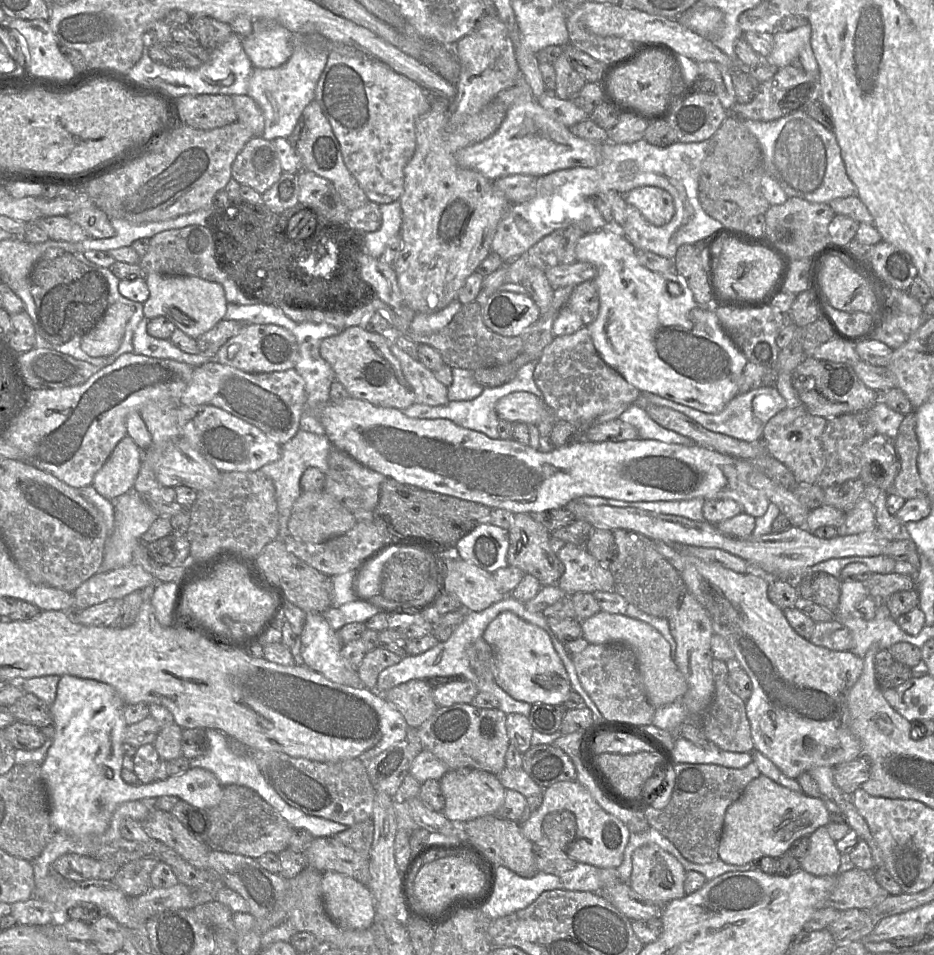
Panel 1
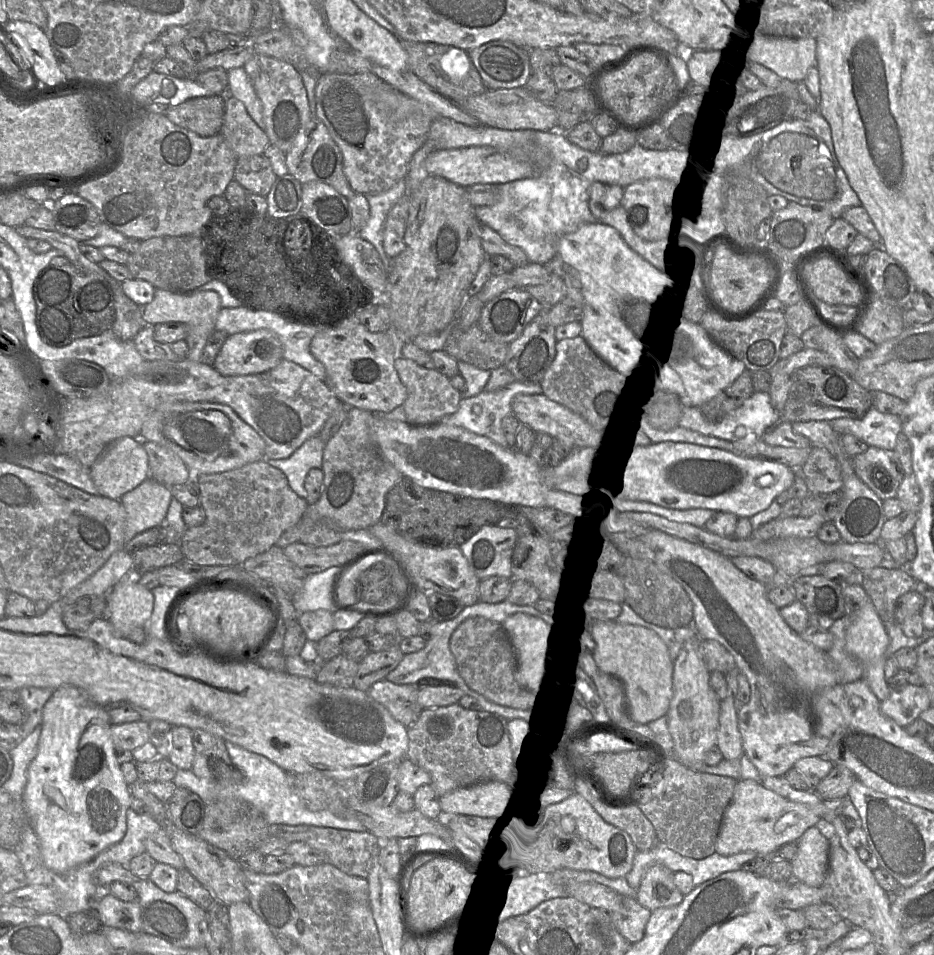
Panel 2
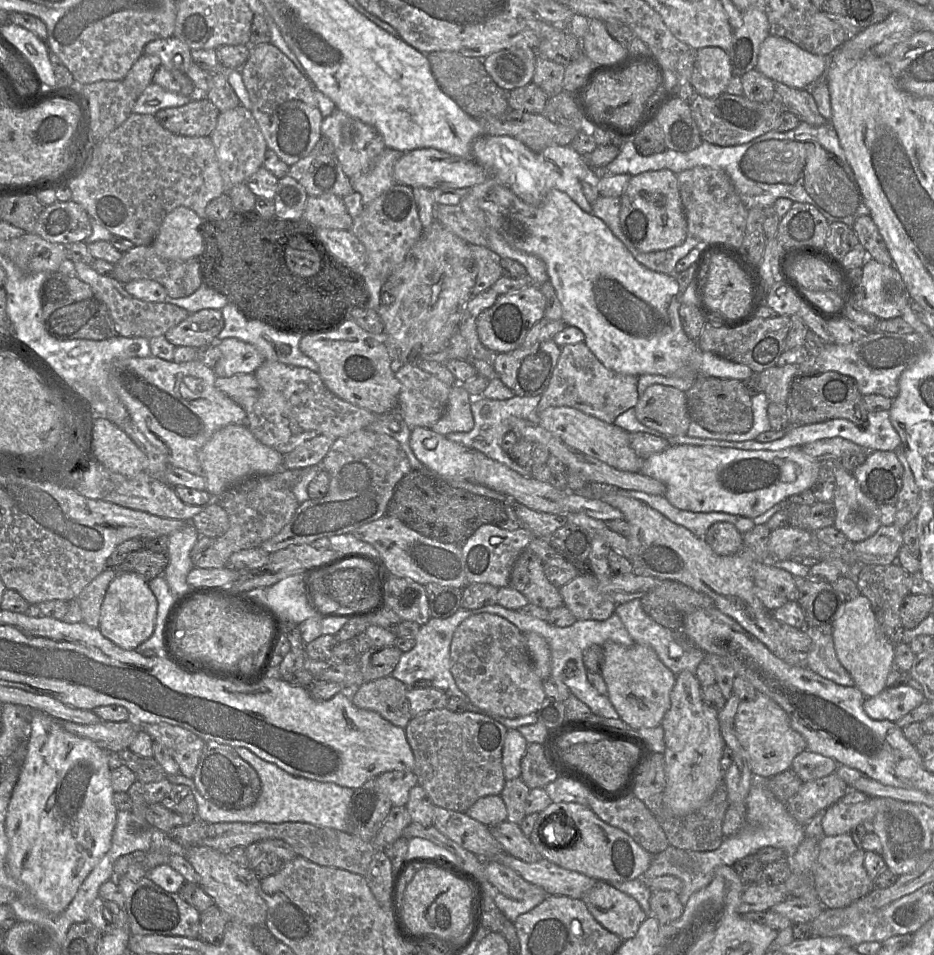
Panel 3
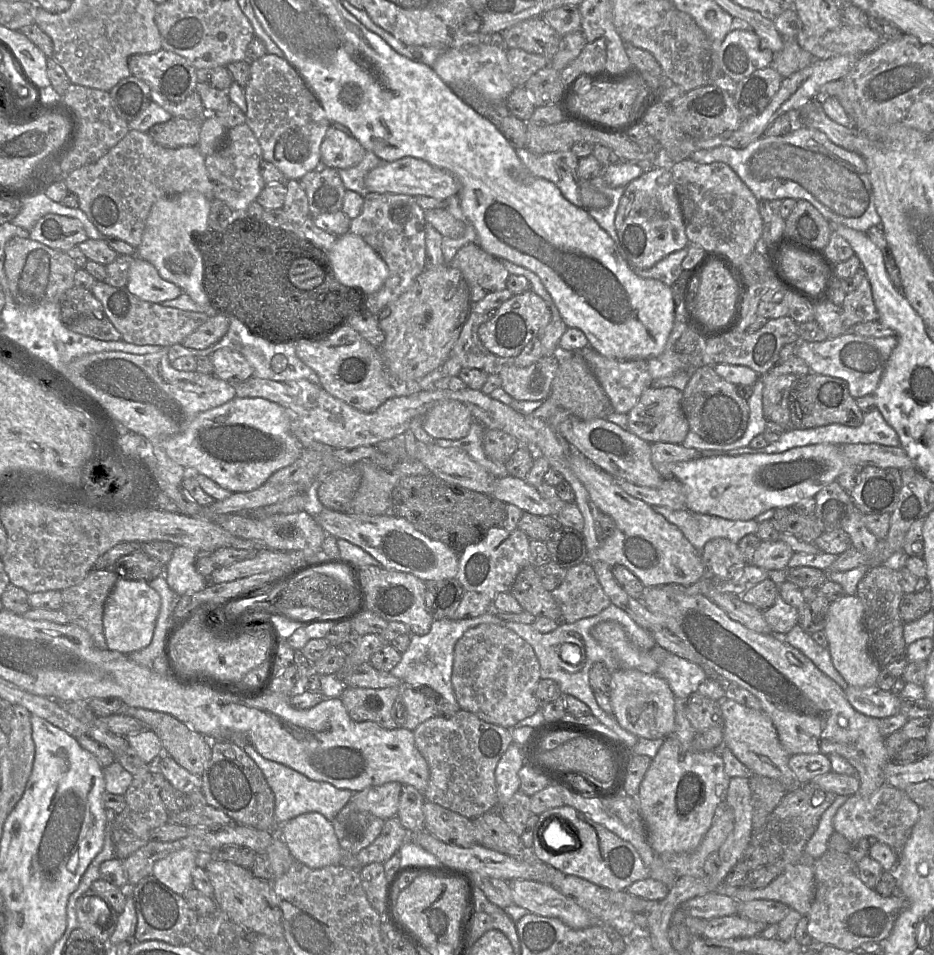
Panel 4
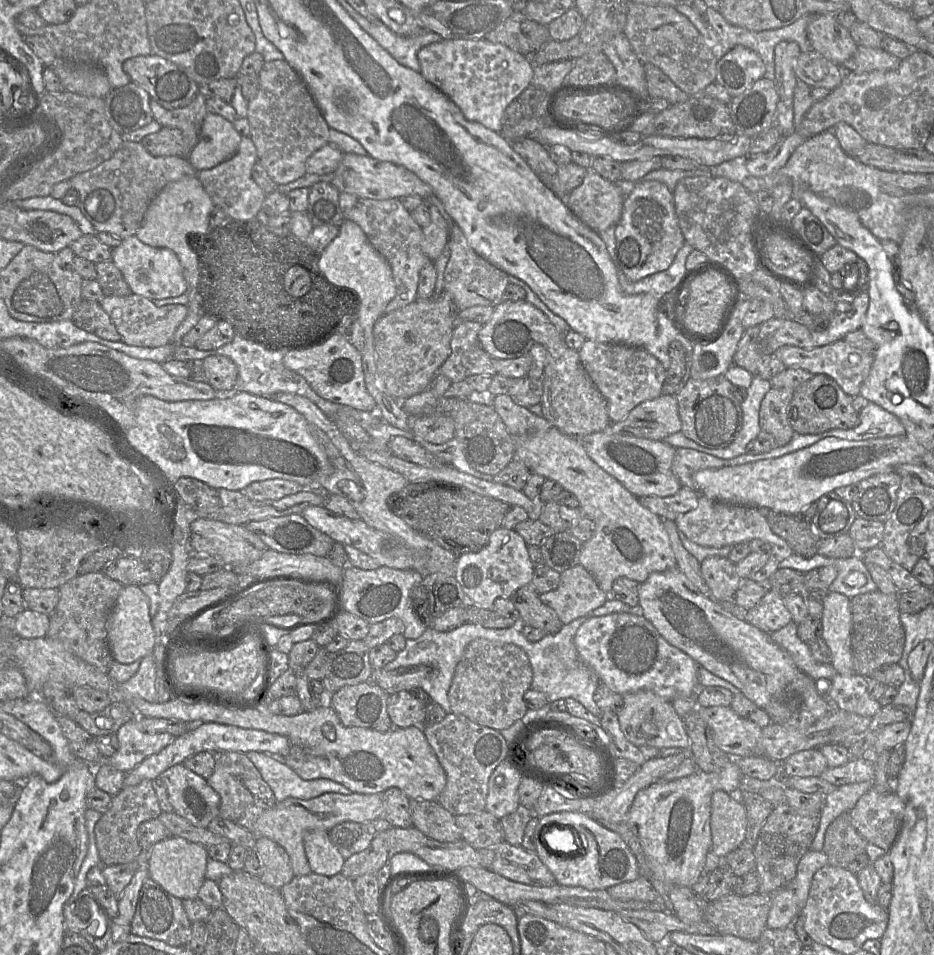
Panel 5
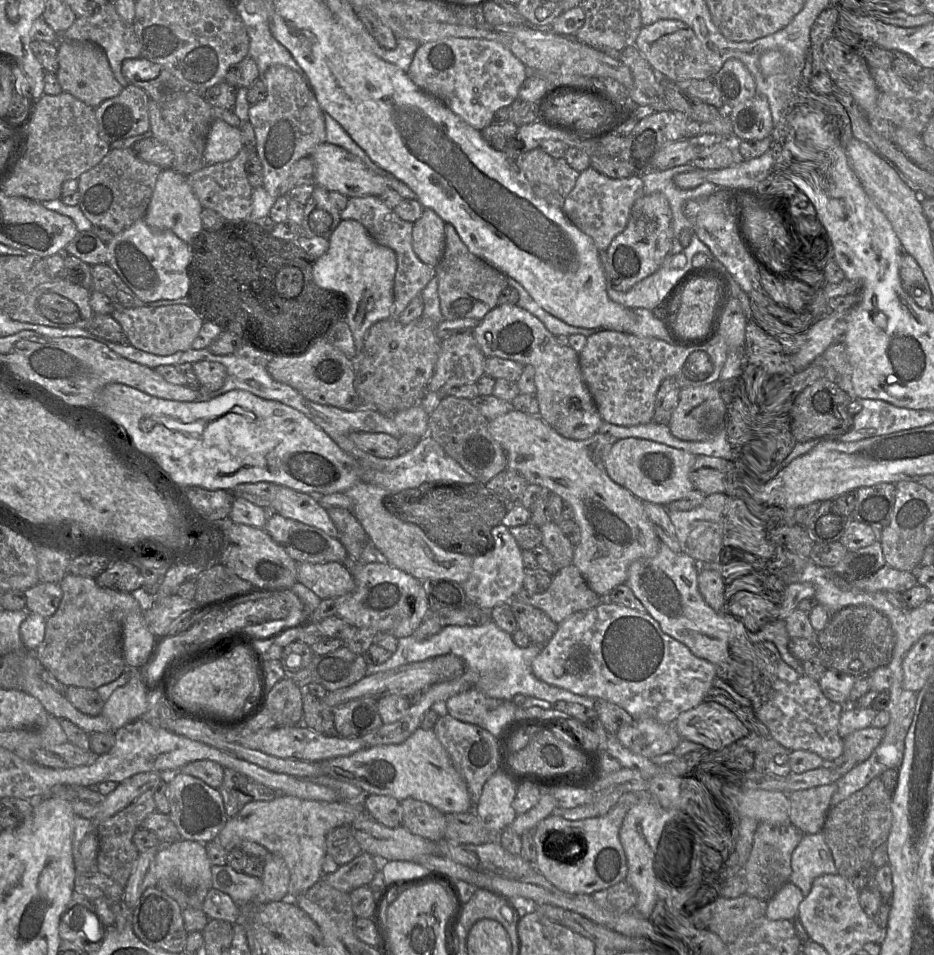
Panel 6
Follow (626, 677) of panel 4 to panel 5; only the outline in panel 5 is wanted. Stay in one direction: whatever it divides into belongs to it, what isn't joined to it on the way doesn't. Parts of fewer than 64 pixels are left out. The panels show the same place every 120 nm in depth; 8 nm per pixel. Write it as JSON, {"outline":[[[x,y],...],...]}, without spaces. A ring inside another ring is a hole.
{"outline":[[[639,690],[623,695],[623,705],[617,712],[620,729],[626,739],[637,747],[648,745],[657,749],[690,747],[690,739],[684,728],[683,718],[677,714],[670,700],[653,691]]]}

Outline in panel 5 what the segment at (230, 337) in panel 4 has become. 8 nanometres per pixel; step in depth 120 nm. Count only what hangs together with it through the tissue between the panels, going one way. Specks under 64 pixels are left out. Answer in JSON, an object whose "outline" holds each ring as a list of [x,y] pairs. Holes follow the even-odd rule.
{"outline":[[[236,332],[233,340],[214,350],[201,351],[195,347],[178,346],[173,352],[172,359],[176,361],[194,361],[204,360],[209,356],[221,355],[229,357],[238,367],[237,381],[230,391],[235,392],[248,392],[250,394],[271,398],[273,395],[279,392],[288,392],[300,395],[309,399],[314,403],[326,416],[333,418],[337,413],[339,405],[330,401],[327,401],[320,397],[312,388],[308,385],[306,380],[298,373],[287,369],[283,364],[283,358],[286,351],[269,351],[263,348],[260,344],[250,341],[244,338],[242,335]]]}

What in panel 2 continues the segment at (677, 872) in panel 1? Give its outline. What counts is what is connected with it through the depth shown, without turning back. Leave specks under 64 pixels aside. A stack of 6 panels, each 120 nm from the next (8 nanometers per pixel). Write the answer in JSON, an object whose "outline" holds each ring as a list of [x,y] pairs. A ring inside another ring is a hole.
{"outline":[[[663,865],[648,868],[637,888],[636,901],[652,912],[680,904],[684,895],[676,887],[673,874]]]}

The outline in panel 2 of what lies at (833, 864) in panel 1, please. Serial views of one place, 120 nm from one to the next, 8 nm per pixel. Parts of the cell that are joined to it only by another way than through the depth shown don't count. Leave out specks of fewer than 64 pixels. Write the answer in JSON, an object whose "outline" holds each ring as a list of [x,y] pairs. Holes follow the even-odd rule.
{"outline":[[[816,826],[808,828],[798,839],[798,851],[791,861],[793,881],[820,887],[826,878],[829,839]]]}

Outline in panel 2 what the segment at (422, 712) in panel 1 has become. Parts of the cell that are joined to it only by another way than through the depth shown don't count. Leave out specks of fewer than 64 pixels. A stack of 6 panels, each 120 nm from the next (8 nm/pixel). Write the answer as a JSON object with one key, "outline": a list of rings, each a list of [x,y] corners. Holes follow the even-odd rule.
{"outline":[[[382,679],[374,683],[367,693],[382,704],[396,721],[409,727],[423,710],[417,701],[418,686],[422,685],[397,685]]]}

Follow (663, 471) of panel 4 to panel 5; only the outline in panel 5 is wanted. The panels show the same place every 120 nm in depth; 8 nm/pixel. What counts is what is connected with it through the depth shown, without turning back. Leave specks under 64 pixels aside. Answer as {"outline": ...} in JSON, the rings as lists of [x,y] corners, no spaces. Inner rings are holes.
{"outline":[[[675,448],[672,462],[672,472],[679,479],[682,486],[686,486],[698,493],[695,474],[704,469],[717,469],[729,466],[729,460],[699,452],[689,448]]]}

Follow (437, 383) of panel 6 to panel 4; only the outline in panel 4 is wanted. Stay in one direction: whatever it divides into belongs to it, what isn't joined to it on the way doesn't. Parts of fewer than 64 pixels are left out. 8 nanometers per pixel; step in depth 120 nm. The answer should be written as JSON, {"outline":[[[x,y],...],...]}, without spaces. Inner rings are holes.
{"outline":[[[470,311],[450,355],[459,361],[462,368],[478,369],[488,375],[498,374],[506,361],[511,361],[489,352],[478,338],[479,327],[490,320],[496,311]]]}

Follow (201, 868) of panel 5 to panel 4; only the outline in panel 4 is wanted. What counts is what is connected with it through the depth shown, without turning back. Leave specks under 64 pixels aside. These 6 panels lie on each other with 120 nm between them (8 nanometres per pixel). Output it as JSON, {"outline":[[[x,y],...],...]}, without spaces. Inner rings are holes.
{"outline":[[[180,849],[157,861],[152,875],[176,894],[183,895],[192,886],[192,870],[197,866],[197,853]]]}

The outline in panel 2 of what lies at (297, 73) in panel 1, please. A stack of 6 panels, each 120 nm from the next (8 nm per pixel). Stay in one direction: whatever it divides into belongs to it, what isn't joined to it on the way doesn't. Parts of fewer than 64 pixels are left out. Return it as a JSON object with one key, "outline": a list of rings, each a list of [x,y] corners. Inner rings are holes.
{"outline":[[[234,68],[228,71],[229,87],[226,96],[234,96],[243,102],[252,119],[264,130],[261,101],[244,68]]]}

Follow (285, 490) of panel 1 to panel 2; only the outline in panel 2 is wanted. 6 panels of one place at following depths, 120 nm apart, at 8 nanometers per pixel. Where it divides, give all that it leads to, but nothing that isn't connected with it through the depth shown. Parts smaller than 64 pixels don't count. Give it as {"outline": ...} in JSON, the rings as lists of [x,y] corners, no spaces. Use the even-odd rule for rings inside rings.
{"outline":[[[320,437],[307,439],[291,456],[285,459],[267,459],[268,463],[279,469],[287,478],[291,489],[300,497],[307,496],[304,480],[309,471],[321,468],[326,443]]]}

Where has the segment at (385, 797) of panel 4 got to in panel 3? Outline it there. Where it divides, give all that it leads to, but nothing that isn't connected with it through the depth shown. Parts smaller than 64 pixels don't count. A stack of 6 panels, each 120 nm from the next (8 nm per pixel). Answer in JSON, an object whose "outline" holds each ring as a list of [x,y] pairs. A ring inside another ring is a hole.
{"outline":[[[399,770],[379,775],[376,777],[376,783],[393,806],[406,806],[410,790],[418,785],[418,778],[414,772]]]}

